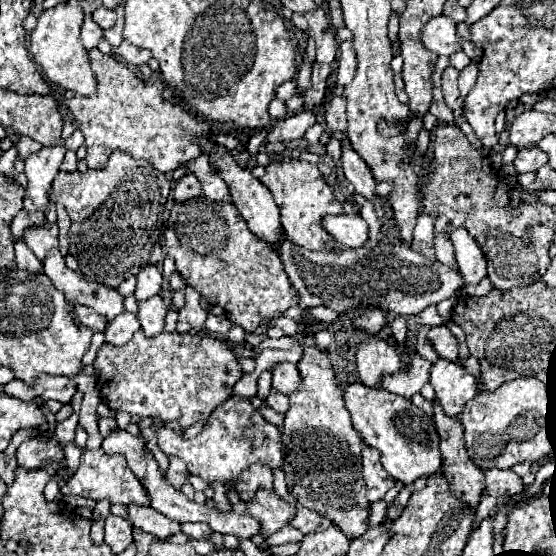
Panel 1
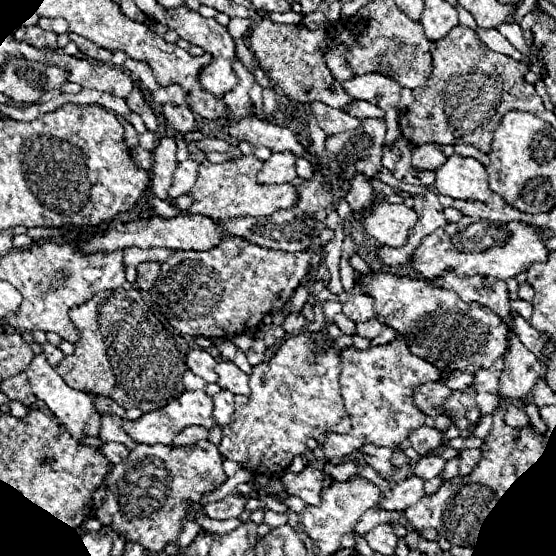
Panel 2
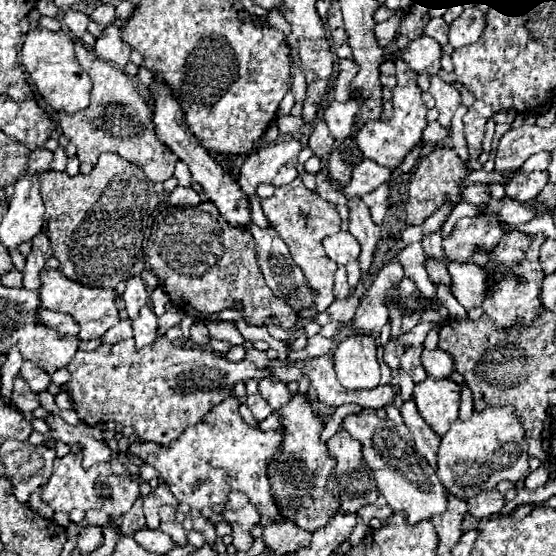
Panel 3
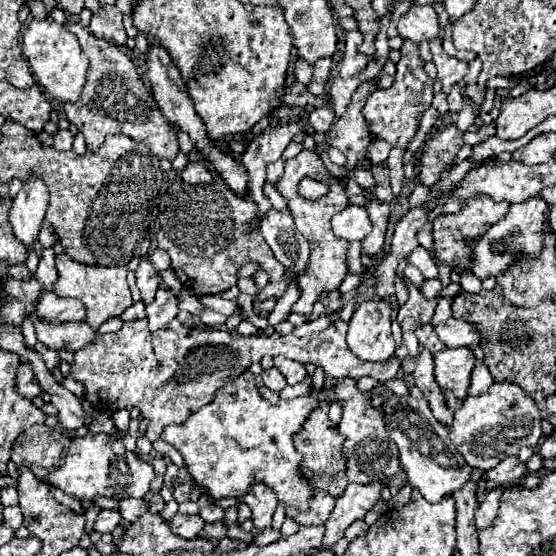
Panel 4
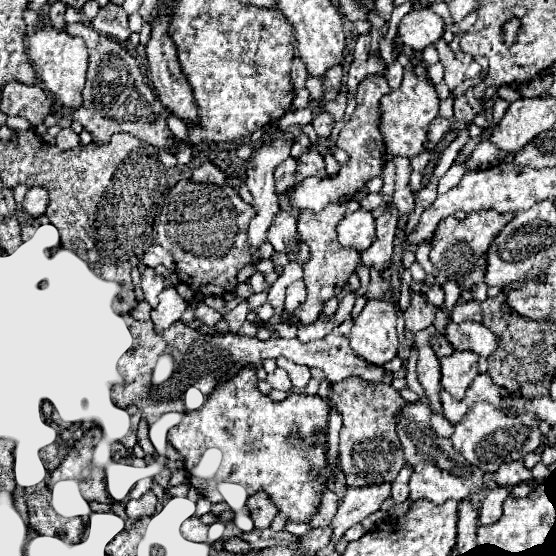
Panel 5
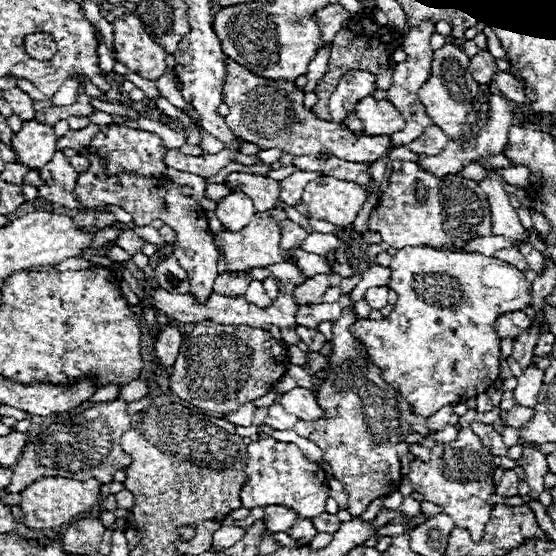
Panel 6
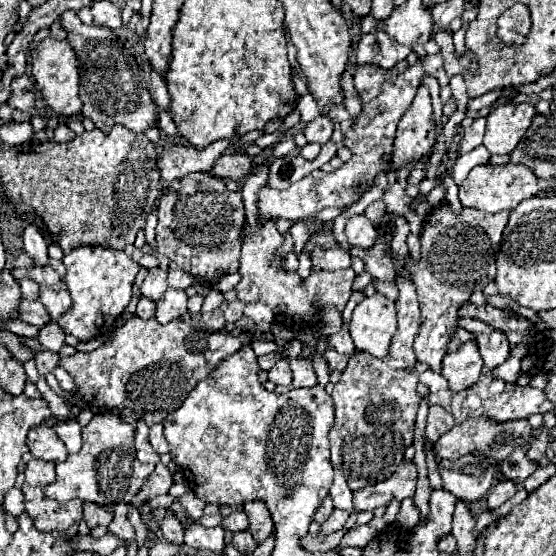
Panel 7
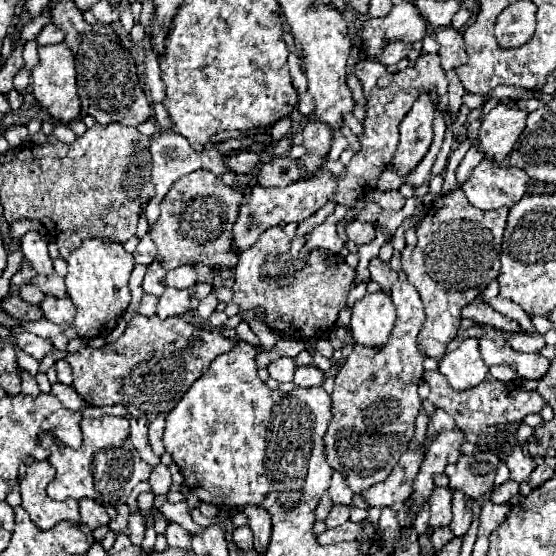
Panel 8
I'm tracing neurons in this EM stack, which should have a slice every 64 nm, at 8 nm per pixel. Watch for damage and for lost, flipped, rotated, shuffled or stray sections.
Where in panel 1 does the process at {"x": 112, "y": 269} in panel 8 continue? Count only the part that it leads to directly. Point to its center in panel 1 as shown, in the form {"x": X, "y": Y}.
{"x": 107, "y": 302}

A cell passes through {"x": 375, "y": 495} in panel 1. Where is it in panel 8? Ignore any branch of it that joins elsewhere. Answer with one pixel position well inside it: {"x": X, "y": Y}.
{"x": 376, "y": 399}

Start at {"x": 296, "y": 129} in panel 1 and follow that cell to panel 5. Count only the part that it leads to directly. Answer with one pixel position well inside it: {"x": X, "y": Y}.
{"x": 261, "y": 169}

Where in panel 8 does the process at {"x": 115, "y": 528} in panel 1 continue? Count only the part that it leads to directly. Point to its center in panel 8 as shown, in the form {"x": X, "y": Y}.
{"x": 93, "y": 516}

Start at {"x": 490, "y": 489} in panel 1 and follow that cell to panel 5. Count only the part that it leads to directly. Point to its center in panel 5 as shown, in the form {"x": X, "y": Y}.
{"x": 513, "y": 473}

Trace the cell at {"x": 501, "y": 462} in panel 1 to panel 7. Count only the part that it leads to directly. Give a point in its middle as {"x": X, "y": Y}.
{"x": 495, "y": 440}

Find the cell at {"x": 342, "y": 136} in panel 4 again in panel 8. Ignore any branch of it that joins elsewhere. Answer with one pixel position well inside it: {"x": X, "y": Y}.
{"x": 391, "y": 96}

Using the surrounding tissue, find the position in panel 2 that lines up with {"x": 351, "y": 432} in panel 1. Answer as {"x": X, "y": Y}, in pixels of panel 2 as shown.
{"x": 442, "y": 290}

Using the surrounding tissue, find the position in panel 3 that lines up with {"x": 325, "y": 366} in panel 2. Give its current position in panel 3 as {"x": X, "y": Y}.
{"x": 203, "y": 398}

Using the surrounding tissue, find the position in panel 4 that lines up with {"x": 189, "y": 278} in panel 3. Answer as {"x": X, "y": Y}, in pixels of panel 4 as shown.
{"x": 199, "y": 259}

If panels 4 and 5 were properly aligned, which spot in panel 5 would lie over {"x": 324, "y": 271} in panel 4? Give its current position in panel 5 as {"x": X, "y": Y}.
{"x": 328, "y": 276}

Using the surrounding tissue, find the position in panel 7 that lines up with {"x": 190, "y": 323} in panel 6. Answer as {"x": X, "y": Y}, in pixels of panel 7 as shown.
{"x": 243, "y": 192}

